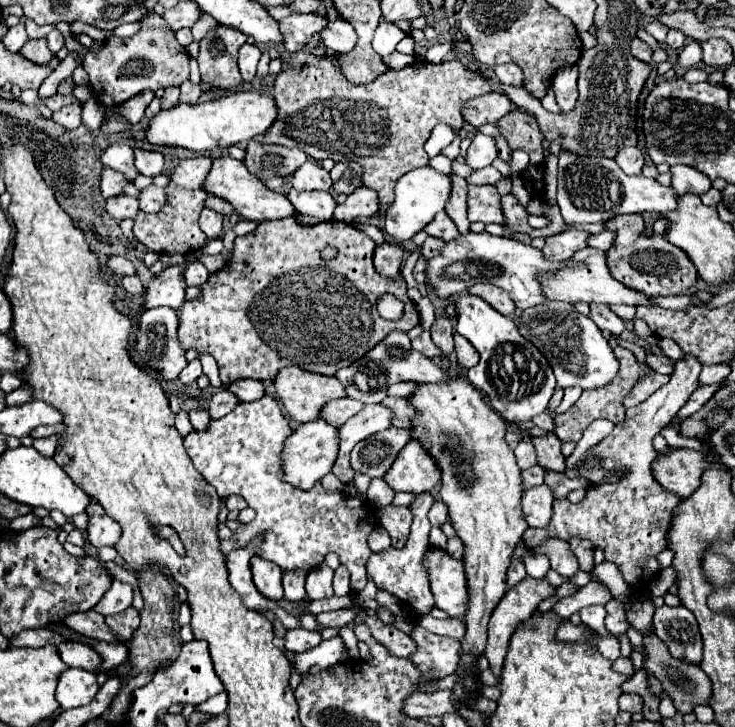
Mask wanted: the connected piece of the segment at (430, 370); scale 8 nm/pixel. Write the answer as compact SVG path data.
M391 331L381 343L373 347L373 351L365 353L357 363L351 363L349 367L343 367L335 373L335 377L341 381L345 387L345 393L361 403L379 403L381 399L387 397L387 387L399 381L423 381L423 383L435 383L443 379L441 367L415 351L411 347L411 341L405 331Z

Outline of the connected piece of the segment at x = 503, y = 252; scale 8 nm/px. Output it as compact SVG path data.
M487 231L483 233L467 233L459 235L457 239L449 241L445 249L427 261L427 283L433 287L433 293L439 299L449 299L453 295L461 295L475 283L493 283L501 289L505 289L513 303L519 309L533 307L537 303L547 301L541 295L541 287L535 279L537 273L549 273L549 271L559 271L567 263L549 263L539 249L533 249L531 245L525 245L517 239L511 237L497 237L489 235Z

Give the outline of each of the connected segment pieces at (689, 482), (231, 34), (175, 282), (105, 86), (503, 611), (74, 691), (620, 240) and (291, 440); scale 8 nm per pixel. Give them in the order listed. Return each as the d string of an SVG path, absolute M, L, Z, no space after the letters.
M667 447L651 463L651 473L663 489L685 499L699 487L703 467L703 453L693 449Z
M219 25L219 29L207 33L199 41L201 47L197 57L203 83L221 89L241 85L243 79L237 71L237 51L245 41L245 33L227 25Z
M195 254L185 256L185 265L181 267L165 267L143 291L143 309L155 309L155 307L171 307L179 309L185 301L185 279L181 279L181 271L195 260Z
M149 11L141 21L141 29L133 37L107 37L99 51L87 51L83 59L83 69L89 73L89 85L93 97L107 107L119 107L133 95L149 89L179 87L189 79L189 55L177 43L175 33L155 11Z
M525 577L521 583L517 583L515 587L511 587L507 591L507 595L499 601L499 605L495 607L495 611L491 613L491 619L489 619L489 641L487 641L487 647L485 647L485 657L489 659L491 663L491 671L495 675L501 673L501 667L503 667L503 659L507 655L507 649L509 649L509 639L511 635L515 633L517 625L527 621L533 611L537 609L537 605L547 599L547 597L553 597L555 595L555 587L547 581L547 579L533 579L533 577Z
M65 669L57 683L57 701L63 709L89 705L99 691L97 677L83 669Z
M615 215L603 225L609 231L615 231L615 241L607 251L607 267L611 277L623 283L629 289L645 293L649 297L657 295L681 295L687 293L695 281L697 271L691 259L679 247L667 241L667 223L665 219L657 219L653 223L653 233L645 233L645 221L641 215Z
M323 419L303 423L285 439L281 451L283 481L297 489L309 491L329 473L329 467L333 467L333 459L337 459L337 427L329 427L329 423L325 423Z

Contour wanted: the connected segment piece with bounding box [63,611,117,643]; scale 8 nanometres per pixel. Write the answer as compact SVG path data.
M79 611L79 613L67 615L63 619L63 623L69 629L73 629L85 637L93 637L93 639L109 641L109 643L117 641L117 639L113 639L113 635L109 635L109 629L105 627L105 617L99 615L97 611Z

